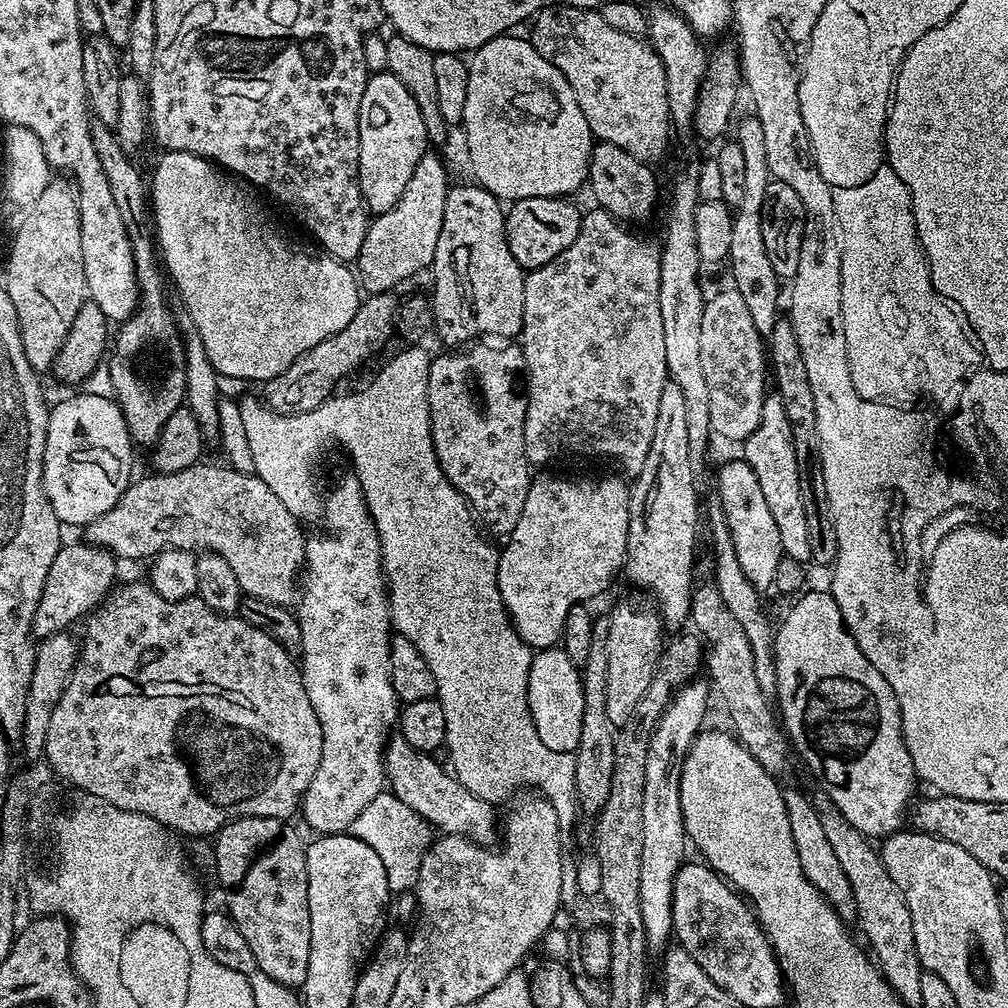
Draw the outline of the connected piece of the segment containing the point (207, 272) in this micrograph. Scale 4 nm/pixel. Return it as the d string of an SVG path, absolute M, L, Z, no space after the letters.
M165 151L163 155L152 180L150 176L154 236L162 253L163 267L171 283L172 280L176 283L180 300L196 327L195 335L202 338L208 360L221 377L270 380L286 371L300 355L350 325L362 303L362 288L351 267L291 240L251 196L253 193L235 179L223 180L212 161L189 152Z

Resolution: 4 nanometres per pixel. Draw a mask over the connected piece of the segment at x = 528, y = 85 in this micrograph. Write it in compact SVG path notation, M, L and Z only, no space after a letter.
M505 34L495 36L492 40L487 40L480 48L471 53L468 60L468 81L466 82L466 110L462 121L464 128L464 144L468 147L468 160L472 163L472 172L475 183L488 192L493 192L497 198L504 202L515 202L534 198L535 196L554 196L557 198L565 197L570 194L579 184L583 185L588 179L588 159L592 153L594 137L590 126L586 122L586 114L582 114L582 106L578 106L578 98L574 98L574 90L570 90L570 82L558 69L532 45L531 39L524 40L517 34Z

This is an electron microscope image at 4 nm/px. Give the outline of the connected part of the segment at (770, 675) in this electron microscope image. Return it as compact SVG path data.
M719 495L703 497L702 512L708 516L708 532L712 535L712 548L716 551L716 580L714 587L726 602L726 610L738 618L738 626L742 626L742 634L746 634L746 642L750 642L750 654L754 654L754 675L758 678L758 686L762 694L772 698L776 695L776 653L774 651L774 624L768 621L768 616L764 613L764 604L761 593L746 578L742 571L741 564L738 563L738 554L734 550L734 538L730 538L730 526L726 526L726 514L722 508Z

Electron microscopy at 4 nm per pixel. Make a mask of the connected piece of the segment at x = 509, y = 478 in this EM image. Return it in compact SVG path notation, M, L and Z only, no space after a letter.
M492 336L485 340L488 340L485 344L472 342L455 350L444 350L448 352L441 356L432 356L428 379L428 413L436 457L449 482L471 504L473 513L488 512L493 530L507 534L514 530L518 518L522 518L522 506L526 506L530 483L530 465L524 449L528 390L522 379L528 367L523 347L519 343L503 336Z

